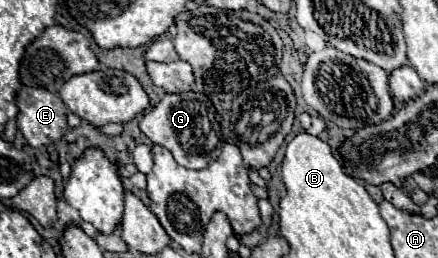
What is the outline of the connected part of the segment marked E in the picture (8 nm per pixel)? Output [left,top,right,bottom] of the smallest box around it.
[16,88,68,148]

